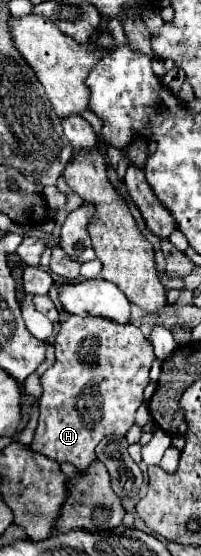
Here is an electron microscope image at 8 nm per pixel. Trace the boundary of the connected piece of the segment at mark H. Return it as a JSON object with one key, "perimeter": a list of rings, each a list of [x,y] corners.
{"perimeter":[[[77,318],[63,322],[55,338],[55,364],[41,376],[43,394],[39,396],[39,424],[31,448],[39,454],[63,464],[69,462],[77,470],[85,470],[95,460],[95,446],[107,434],[125,434],[135,424],[135,412],[143,402],[143,390],[149,384],[149,370],[155,360],[151,342],[133,324],[117,324],[109,318]]]}

